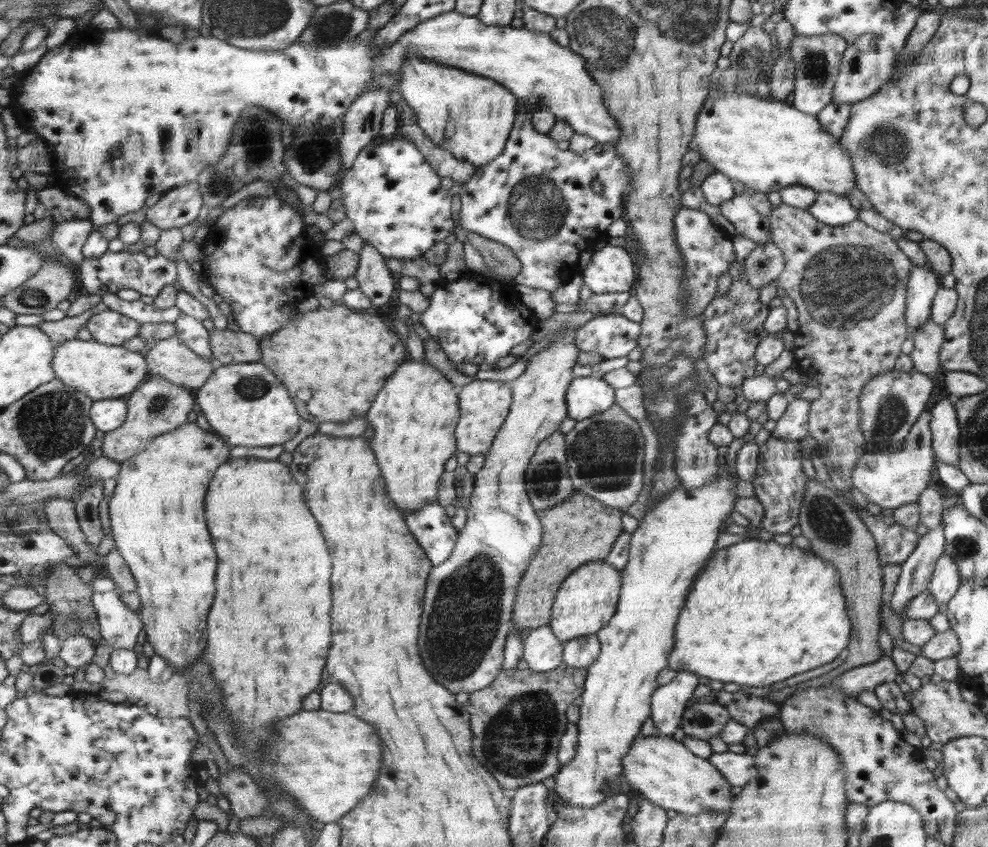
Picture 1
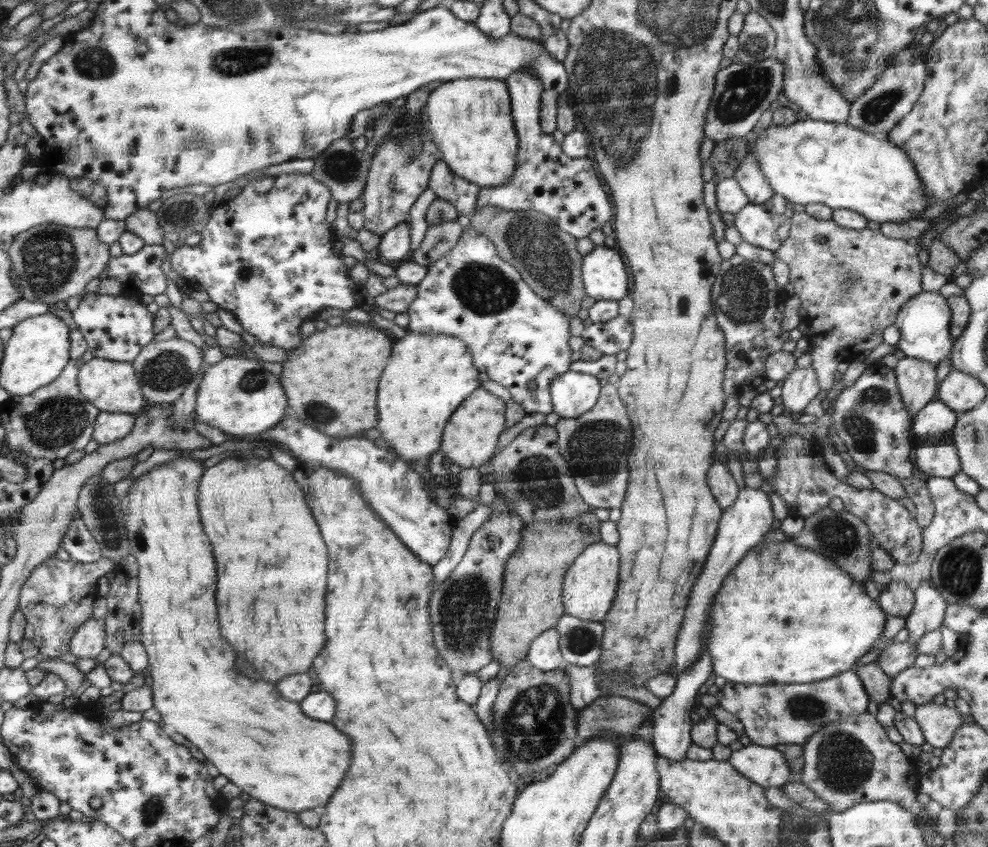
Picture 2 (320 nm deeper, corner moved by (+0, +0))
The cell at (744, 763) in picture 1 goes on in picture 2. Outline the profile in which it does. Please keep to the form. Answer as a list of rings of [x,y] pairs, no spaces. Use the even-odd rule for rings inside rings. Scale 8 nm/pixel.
[[[752,743],[751,746],[746,746],[741,750],[732,752],[732,755],[727,761],[739,774],[744,775],[752,782],[763,786],[765,789],[769,786],[782,787],[793,777],[784,756],[774,747],[764,747]]]

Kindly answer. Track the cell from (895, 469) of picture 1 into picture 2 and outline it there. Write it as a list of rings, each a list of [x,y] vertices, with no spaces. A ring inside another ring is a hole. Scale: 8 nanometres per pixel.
[[[951,438],[948,444],[918,447],[914,458],[918,469],[928,477],[936,475],[942,478],[953,478],[961,471],[961,462]]]

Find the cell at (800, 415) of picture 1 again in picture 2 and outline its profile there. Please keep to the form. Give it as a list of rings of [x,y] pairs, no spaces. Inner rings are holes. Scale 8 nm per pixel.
[[[797,367],[784,379],[782,402],[792,413],[800,412],[813,402],[819,392],[820,386],[817,383],[817,372],[814,368]]]

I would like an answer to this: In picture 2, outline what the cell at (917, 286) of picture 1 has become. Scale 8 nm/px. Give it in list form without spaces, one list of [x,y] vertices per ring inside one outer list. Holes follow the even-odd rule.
[[[923,291],[899,310],[899,321],[895,322],[895,326],[900,332],[900,340],[896,348],[902,350],[906,357],[921,358],[936,364],[936,367],[947,358],[950,362],[953,345],[950,340],[950,322],[951,310],[941,292]]]

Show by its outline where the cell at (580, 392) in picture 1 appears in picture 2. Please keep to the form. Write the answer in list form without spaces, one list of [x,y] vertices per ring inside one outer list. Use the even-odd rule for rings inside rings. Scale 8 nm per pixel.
[[[568,371],[551,385],[554,412],[564,418],[578,418],[594,408],[600,397],[600,382],[593,374]]]

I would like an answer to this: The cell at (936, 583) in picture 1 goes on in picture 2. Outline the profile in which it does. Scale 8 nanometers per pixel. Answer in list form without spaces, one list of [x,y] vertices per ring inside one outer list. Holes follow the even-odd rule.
[[[924,580],[921,585],[915,590],[915,603],[914,608],[910,611],[910,614],[905,618],[905,627],[909,631],[909,640],[912,644],[916,644],[916,651],[917,651],[917,644],[920,638],[924,636],[924,633],[932,631],[934,629],[938,629],[943,621],[945,616],[945,610],[947,609],[947,602],[938,594],[938,591],[931,585],[930,580]]]

